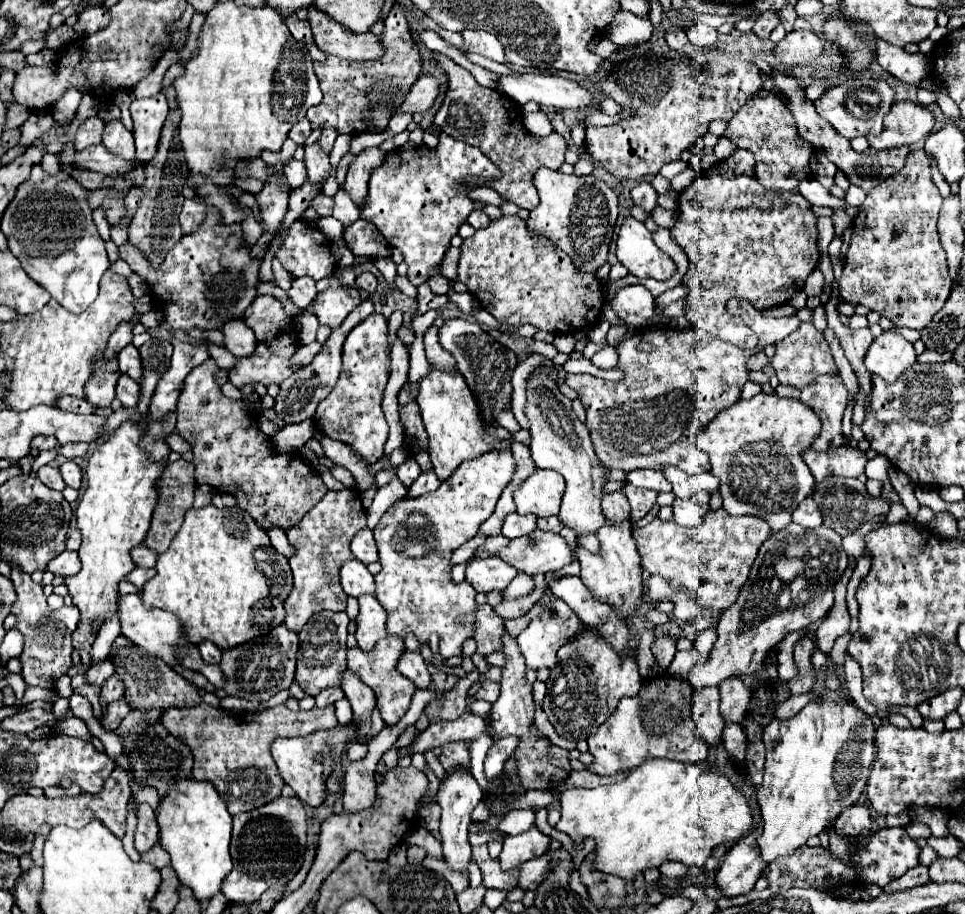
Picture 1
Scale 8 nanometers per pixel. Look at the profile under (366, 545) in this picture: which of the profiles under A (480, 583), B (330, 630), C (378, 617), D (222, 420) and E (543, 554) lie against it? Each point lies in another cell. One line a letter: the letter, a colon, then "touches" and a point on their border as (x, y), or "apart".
A: apart
B: apart
C: apart
D: apart
E: apart

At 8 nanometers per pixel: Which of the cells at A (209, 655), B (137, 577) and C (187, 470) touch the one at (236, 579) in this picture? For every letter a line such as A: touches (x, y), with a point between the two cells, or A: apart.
A: touches (211, 641)
B: touches (149, 578)
C: touches (176, 531)

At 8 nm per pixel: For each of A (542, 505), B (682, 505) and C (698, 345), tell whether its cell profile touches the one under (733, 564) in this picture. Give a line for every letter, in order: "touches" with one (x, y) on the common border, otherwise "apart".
A: apart
B: touches (692, 526)
C: apart

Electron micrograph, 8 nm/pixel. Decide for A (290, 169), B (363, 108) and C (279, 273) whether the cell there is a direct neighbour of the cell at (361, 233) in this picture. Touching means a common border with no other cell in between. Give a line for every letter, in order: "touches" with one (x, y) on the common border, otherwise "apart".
A: apart
B: apart
C: apart

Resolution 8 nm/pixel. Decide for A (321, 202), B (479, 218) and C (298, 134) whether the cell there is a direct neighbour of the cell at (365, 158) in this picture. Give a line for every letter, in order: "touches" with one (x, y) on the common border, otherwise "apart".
A: apart
B: apart
C: apart

